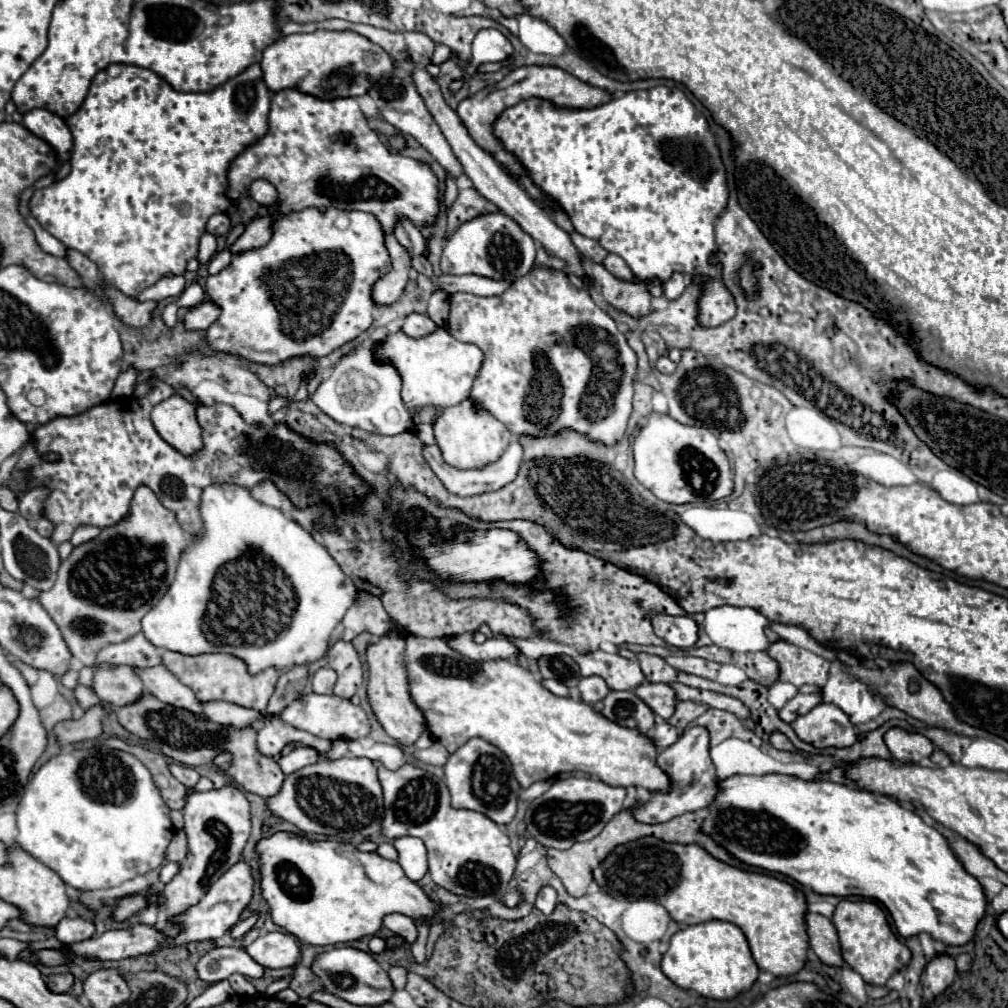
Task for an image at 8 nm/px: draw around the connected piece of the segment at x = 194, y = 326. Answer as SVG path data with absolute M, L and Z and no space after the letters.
M203 301L199 307L193 307L187 315L185 315L185 327L191 329L191 331L197 331L197 329L207 329L211 323L217 321L217 317L221 315L221 309L219 305L215 305L213 301Z

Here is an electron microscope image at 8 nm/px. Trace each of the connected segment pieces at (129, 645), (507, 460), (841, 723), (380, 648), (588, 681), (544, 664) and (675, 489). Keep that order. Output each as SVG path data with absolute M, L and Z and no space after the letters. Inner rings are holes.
M137 633L129 637L123 643L107 645L99 651L97 663L111 663L111 665L159 665L161 663L161 653L155 645L147 641L143 633Z
M517 439L509 445L509 449L503 453L503 457L495 465L487 465L483 469L467 469L467 471L461 471L461 469L455 469L451 465L447 465L443 461L441 449L437 445L427 445L423 449L423 455L427 457L427 463L437 473L437 477L441 479L441 483L447 487L447 491L451 491L451 493L455 493L459 497L473 497L473 495L481 495L481 493L487 493L487 491L497 491L497 489L509 485L517 477L519 467L523 463L523 447L519 445Z
M819 703L805 715L799 715L793 723L797 737L815 747L851 747L857 741L857 733L849 717L833 703Z
M391 631L379 637L379 641L367 645L367 665L369 665L367 697L377 721L393 739L397 739L403 745L413 745L415 739L427 729L427 723L409 693L405 667L405 637L399 631Z
M591 675L591 677L583 677L579 681L579 691L581 691L583 701L593 705L593 703L605 699L605 695L609 693L609 687L607 687L607 683L601 677Z
M567 655L543 657L543 659L539 659L539 675L543 679L557 679L557 681L569 685L569 681L573 683L575 679L579 679L579 667Z
M651 413L647 423L641 427L633 441L633 455L635 455L635 479L647 487L655 497L667 503L715 503L725 499L733 493L733 475L729 467L727 455L719 449L717 437L705 427L689 427L675 421L669 415Z

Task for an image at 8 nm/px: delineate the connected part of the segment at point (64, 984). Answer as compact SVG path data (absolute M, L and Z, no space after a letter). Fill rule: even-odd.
M57 973L57 975L45 977L45 981L47 981L49 991L53 991L53 993L69 993L73 983L75 983L75 977L71 973Z

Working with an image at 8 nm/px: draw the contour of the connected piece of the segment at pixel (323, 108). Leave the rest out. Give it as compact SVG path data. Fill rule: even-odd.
M299 89L273 93L269 131L229 165L227 197L233 203L231 209L239 205L241 195L247 193L255 179L273 183L285 205L277 201L265 217L251 221L231 247L233 253L265 245L271 237L271 221L285 209L327 209L327 205L335 205L337 209L367 211L379 217L385 233L393 233L403 217L413 225L433 225L439 215L439 181L431 167L401 153L391 153L369 127L355 97L325 101Z

